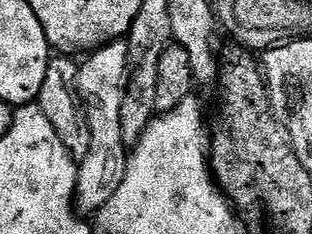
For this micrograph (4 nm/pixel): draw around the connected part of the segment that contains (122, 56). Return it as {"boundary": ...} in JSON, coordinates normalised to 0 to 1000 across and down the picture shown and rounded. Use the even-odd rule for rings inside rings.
{"boundary":[[[381,167],[356,175],[346,192],[330,192],[324,209],[298,214],[272,248],[279,261],[266,256],[250,282],[250,410],[269,453],[276,521],[288,530],[288,556],[295,560],[295,628],[282,645],[282,662],[250,705],[244,893],[263,919],[314,915],[333,885],[333,868],[346,868],[346,850],[359,850],[359,833],[372,833],[372,812],[385,799],[385,782],[397,782],[410,624],[397,611],[397,577],[385,534],[385,457],[404,419],[404,355],[410,342],[407,235],[410,201],[401,171]]]}

